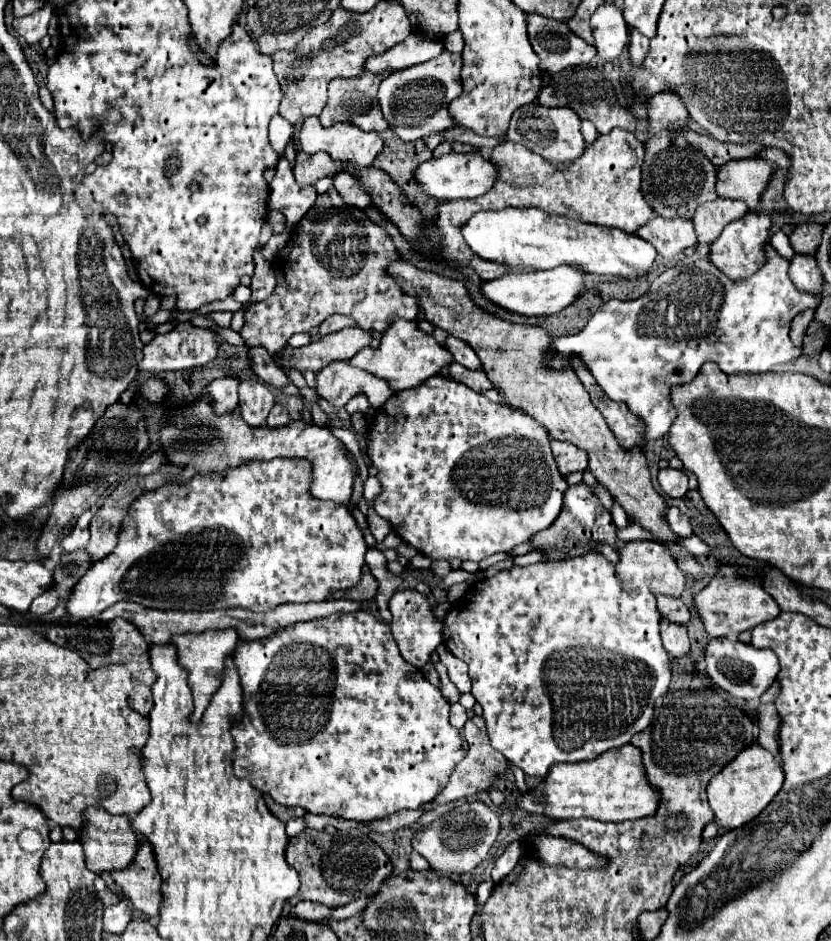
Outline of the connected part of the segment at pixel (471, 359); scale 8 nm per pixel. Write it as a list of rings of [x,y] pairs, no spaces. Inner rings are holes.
[[[449,337],[447,339],[447,349],[453,355],[453,361],[461,363],[463,367],[467,367],[467,369],[481,369],[479,357],[475,355],[475,351],[465,341],[461,341],[457,337]]]

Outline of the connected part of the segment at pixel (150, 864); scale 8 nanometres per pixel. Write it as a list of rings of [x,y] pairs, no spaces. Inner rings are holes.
[[[145,841],[139,845],[137,857],[129,869],[111,873],[115,883],[121,885],[123,893],[131,903],[149,917],[159,915],[159,907],[163,903],[161,893],[161,873],[157,873],[157,861],[153,857],[151,845]]]

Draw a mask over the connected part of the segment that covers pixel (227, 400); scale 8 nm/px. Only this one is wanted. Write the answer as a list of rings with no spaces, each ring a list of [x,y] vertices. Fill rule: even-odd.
[[[219,377],[219,379],[209,383],[207,389],[215,399],[215,411],[217,413],[225,413],[229,409],[235,409],[235,405],[239,403],[237,389],[239,389],[241,381],[243,379],[239,379],[239,377]]]

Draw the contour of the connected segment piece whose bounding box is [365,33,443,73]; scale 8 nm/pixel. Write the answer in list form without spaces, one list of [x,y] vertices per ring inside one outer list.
[[[411,33],[405,41],[401,41],[397,47],[391,47],[389,53],[381,53],[377,57],[369,57],[365,61],[365,71],[369,73],[381,73],[383,69],[403,69],[407,65],[415,65],[421,61],[429,61],[437,53],[441,53],[443,45],[439,41],[415,37]]]

